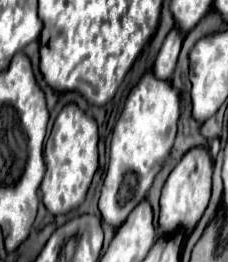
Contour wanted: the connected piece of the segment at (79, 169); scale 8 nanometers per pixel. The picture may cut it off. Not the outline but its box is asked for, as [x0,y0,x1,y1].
[41,104,99,214]

